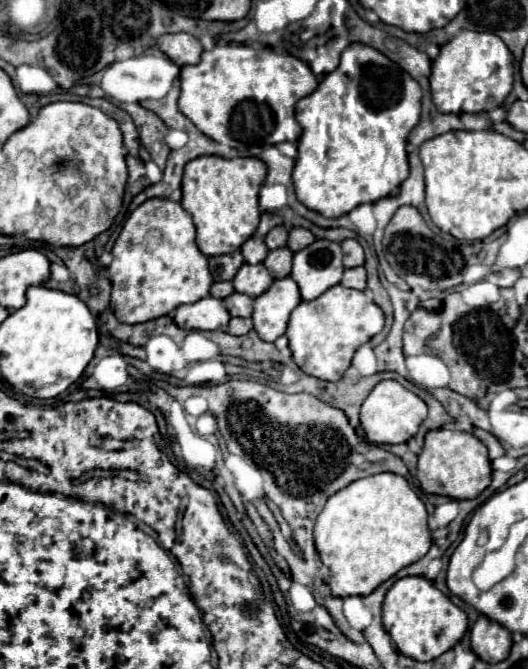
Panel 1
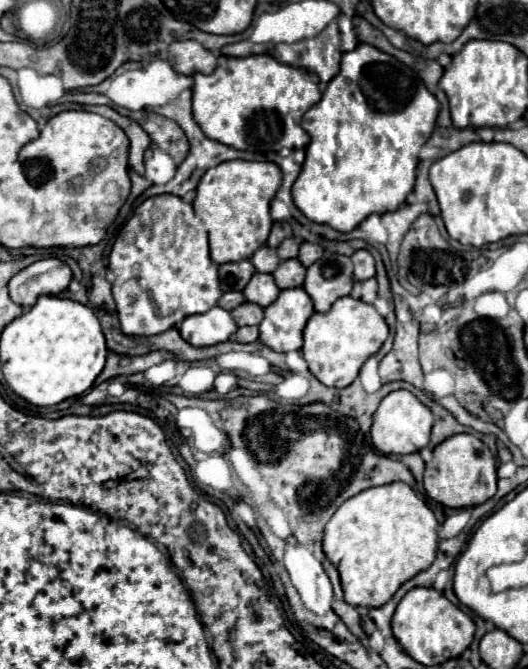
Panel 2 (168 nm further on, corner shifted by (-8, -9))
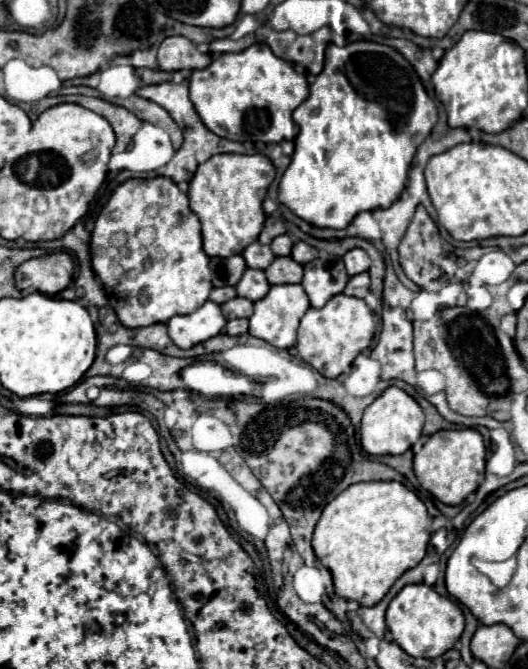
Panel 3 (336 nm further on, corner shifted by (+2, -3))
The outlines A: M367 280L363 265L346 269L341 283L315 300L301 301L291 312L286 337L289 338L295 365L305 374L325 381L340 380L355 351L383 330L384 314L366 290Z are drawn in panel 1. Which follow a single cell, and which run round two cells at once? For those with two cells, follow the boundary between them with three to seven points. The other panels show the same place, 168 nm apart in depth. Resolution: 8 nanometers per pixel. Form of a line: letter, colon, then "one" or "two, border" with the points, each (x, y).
A: two, border (340, 285), (353, 287), (366, 291)

